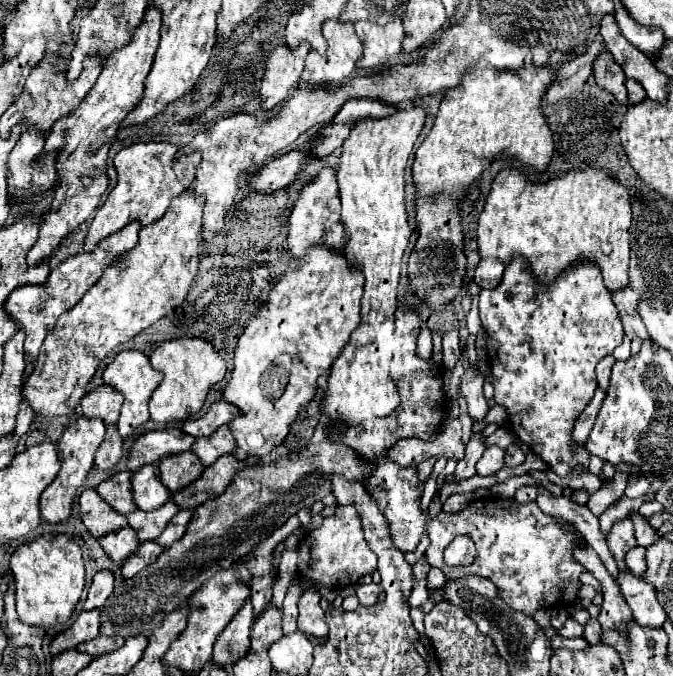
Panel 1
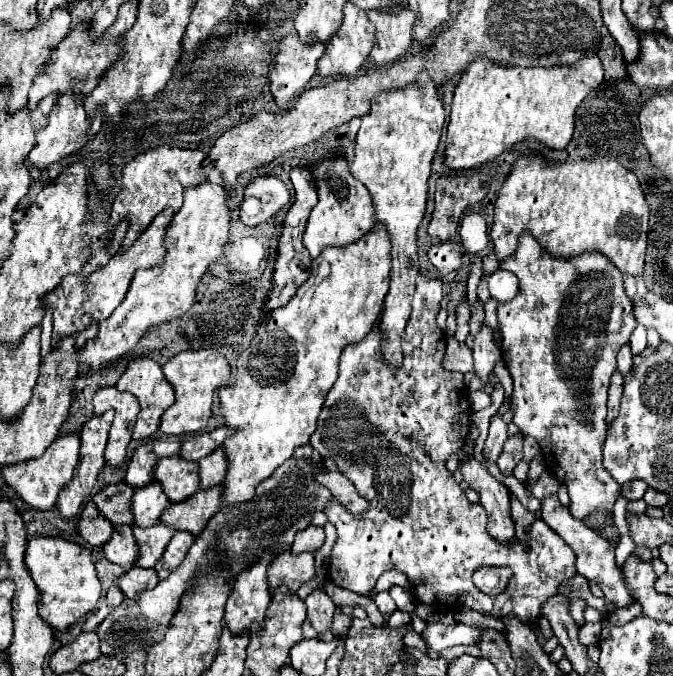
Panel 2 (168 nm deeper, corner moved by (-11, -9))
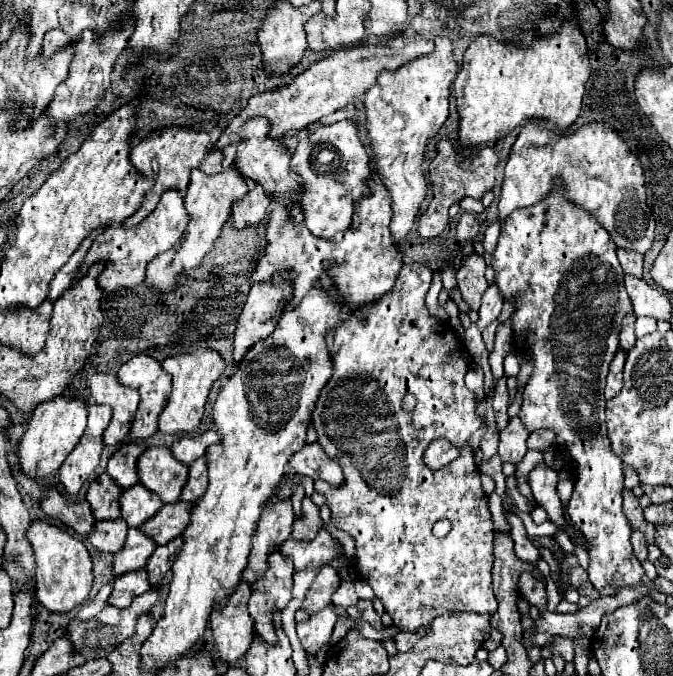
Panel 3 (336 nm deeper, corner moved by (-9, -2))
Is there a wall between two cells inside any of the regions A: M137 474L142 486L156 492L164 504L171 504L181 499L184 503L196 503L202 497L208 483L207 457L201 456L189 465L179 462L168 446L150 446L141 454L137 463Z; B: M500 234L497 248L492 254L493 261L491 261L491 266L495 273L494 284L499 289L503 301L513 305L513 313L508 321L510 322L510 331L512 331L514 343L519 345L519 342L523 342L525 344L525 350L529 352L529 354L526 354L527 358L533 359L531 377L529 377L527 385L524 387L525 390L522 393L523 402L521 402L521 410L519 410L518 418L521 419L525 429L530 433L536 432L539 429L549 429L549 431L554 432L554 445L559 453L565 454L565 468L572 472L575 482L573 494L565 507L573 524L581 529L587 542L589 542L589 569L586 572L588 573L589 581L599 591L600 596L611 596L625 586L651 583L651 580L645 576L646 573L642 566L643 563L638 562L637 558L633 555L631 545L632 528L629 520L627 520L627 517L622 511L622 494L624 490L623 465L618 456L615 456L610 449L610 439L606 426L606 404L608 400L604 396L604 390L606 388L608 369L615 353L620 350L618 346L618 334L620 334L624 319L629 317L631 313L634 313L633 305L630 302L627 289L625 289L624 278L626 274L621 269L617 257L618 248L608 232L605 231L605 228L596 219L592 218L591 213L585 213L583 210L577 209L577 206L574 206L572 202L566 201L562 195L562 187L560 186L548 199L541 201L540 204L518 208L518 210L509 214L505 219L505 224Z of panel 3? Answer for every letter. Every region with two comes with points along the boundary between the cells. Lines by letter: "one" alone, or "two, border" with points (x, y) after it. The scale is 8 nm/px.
A: two, border (188, 465), (187, 478), (180, 491), (180, 498)
B: one

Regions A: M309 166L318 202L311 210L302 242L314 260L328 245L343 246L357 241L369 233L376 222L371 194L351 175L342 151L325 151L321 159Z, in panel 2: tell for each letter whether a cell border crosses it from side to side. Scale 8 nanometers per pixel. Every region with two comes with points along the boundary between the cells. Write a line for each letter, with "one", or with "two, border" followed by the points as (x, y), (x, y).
A: one

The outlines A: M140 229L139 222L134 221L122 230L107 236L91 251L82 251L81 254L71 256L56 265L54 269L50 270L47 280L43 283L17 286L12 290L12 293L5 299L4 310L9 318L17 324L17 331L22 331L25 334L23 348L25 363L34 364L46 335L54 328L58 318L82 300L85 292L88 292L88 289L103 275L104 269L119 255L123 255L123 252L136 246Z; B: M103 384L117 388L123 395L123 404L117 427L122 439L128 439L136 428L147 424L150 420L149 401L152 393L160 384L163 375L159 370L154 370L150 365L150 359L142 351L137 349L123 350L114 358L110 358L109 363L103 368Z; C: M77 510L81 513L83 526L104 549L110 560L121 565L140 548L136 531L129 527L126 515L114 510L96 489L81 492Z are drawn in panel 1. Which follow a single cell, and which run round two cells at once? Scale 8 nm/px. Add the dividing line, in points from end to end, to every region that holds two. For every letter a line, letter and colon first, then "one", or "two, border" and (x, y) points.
A: one
B: one
C: two, border (128, 526), (125, 525), (117, 530), (112, 530), (97, 539)

